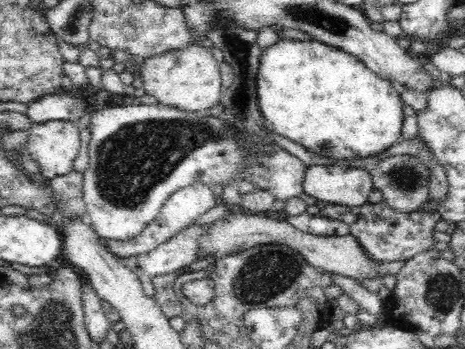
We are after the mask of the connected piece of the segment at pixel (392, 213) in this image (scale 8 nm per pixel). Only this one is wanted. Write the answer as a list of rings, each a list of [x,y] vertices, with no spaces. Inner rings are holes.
[[[384,201],[377,204],[366,203],[363,206],[341,206],[325,204],[319,212],[329,219],[342,221],[349,226],[350,234],[357,238],[359,245],[367,254],[367,257],[381,265],[394,261],[407,261],[425,250],[433,250],[436,223],[441,220],[437,214],[429,214],[427,211],[403,213],[393,210]]]

